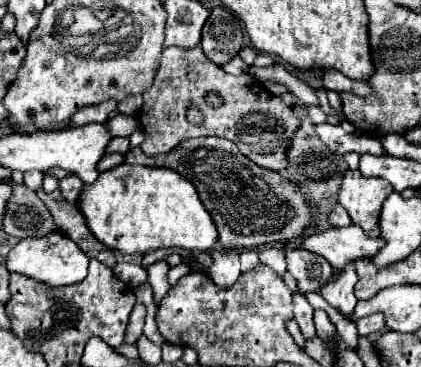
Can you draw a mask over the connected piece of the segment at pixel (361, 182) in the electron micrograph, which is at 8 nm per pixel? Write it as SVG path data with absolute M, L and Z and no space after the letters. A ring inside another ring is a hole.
M346 171L338 187L338 203L348 211L352 223L362 227L368 237L378 237L380 207L392 191L392 185L384 179L364 179L360 171Z

